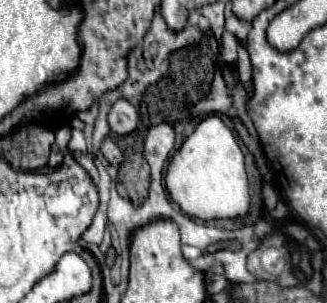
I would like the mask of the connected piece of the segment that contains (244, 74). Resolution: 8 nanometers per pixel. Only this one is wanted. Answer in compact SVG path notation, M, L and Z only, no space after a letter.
M240 47L238 49L238 63L236 63L236 67L238 67L238 73L240 73L240 81L242 81L242 85L246 87L246 91L250 91L252 89L252 83L250 83L250 59L248 59L248 53L246 53L246 49L244 47Z

